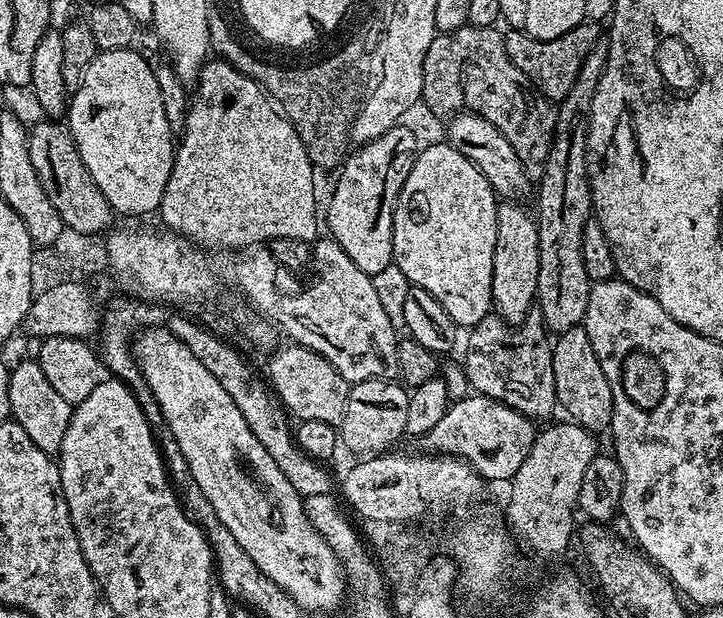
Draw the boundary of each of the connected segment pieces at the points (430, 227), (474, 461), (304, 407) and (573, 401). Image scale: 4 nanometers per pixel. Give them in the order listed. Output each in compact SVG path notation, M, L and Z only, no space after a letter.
M466 161L466 224L400 224L400 212L394 210L394 222L392 223L392 259L402 274L408 279L409 285L413 288L430 290L438 302L442 302L442 310L450 314L452 321L461 329L471 330L484 316L493 311L492 307L492 271L494 270L494 246L496 245L496 209L498 207L498 197L492 191L492 184L486 182L484 175L479 172L474 165Z
M469 394L465 400L453 400L446 414L423 437L427 451L432 454L454 456L468 461L487 481L511 481L512 475L522 466L530 446L536 441L538 428L531 419L518 410L490 397Z
M295 342L289 343L287 346L289 348L284 349L271 362L268 370L269 377L267 376L279 403L291 415L293 412L297 421L313 420L339 425L344 419L348 401L350 387L348 380L342 378L342 374L338 374L338 370L334 370L334 366L330 366L330 362L326 362L326 358L322 358L322 354L304 348Z
M583 326L561 331L552 345L554 386L556 402L561 409L569 412L571 419L588 429L593 434L607 429L612 422L612 395L610 382L606 382L606 374L602 374L602 366L598 366L598 354L594 354L594 346L590 346L590 334L586 334Z

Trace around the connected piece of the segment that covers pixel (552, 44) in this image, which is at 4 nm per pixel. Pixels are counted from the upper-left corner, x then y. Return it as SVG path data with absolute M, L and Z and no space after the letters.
M585 22L574 26L566 34L549 40L534 38L521 30L512 30L509 31L510 34L507 33L504 36L506 54L510 62L514 62L514 66L525 81L533 89L534 87L540 88L541 97L559 102L570 90L570 86L574 86L574 78L578 74L581 62L588 55L588 49L597 43L598 36L596 36L595 26L595 23Z

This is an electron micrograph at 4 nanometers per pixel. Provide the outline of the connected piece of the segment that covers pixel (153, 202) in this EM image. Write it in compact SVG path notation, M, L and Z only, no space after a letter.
M119 48L109 52L97 51L78 90L71 93L67 120L66 128L72 133L78 146L78 154L82 154L86 170L90 170L90 178L98 182L98 190L106 194L106 202L110 202L113 213L120 215L121 212L124 216L155 213L162 202L166 182L170 178L174 135L163 110L163 98L159 92L158 78L153 65L148 65L132 48Z

